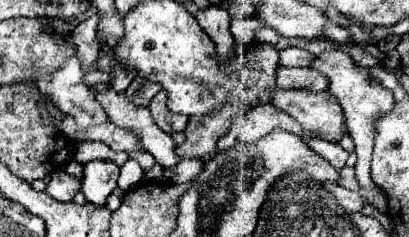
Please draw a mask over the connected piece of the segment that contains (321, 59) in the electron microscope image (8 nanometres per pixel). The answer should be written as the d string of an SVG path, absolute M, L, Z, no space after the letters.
M325 50L317 56L313 56L311 60L311 68L321 72L329 86L327 90L339 100L341 108L343 108L343 114L347 118L347 128L349 128L349 136L353 138L355 142L355 154L357 154L357 166L355 166L355 176L361 184L361 188L377 188L375 182L369 178L369 156L371 156L371 146L373 146L373 136L375 136L375 130L373 130L373 122L375 118L387 114L393 110L393 94L383 88L373 76L369 76L369 72L361 66L355 64L355 60L347 54L347 52L341 52L341 50Z

